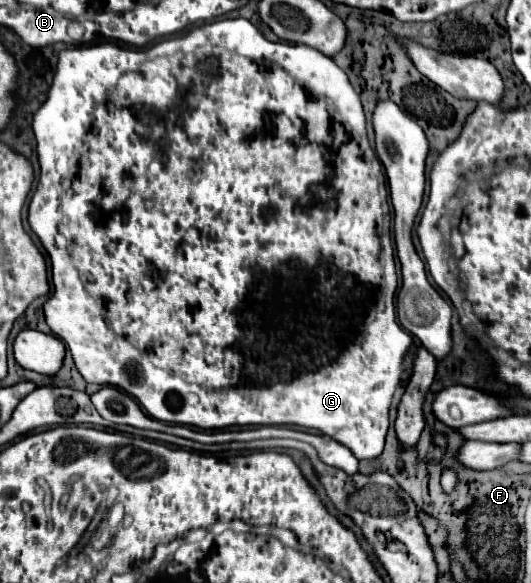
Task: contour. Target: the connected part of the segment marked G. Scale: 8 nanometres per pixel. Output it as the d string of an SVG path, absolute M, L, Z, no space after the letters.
M225 18L217 20L217 22L211 22L211 24L195 26L195 28L187 30L185 36L161 40L147 50L125 50L125 48L119 48L117 44L67 48L59 54L57 74L53 78L53 84L51 84L51 90L49 90L49 96L47 96L45 104L33 116L33 134L35 134L35 140L37 140L39 184L37 184L37 188L33 192L33 198L29 202L27 222L29 222L31 232L41 240L45 252L49 254L51 274L53 274L53 290L51 290L47 302L43 304L43 314L45 314L45 322L51 328L51 332L61 342L65 342L67 350L73 356L75 368L79 370L79 374L87 382L101 384L101 386L107 384L107 386L115 386L115 388L127 392L129 396L133 396L145 408L145 412L151 418L161 420L161 422L169 422L169 424L195 426L195 428L201 428L201 430L221 430L221 428L229 428L229 426L281 425L300 429L311 428L311 430L317 430L321 434L337 440L339 444L347 446L355 454L355 458L359 458L359 460L377 458L383 452L385 434L387 434L387 428L389 428L389 404L391 404L395 388L401 382L403 356L411 348L413 340L397 324L395 306L393 306L393 294L397 290L397 274L394 243L390 233L391 204L386 176L382 164L379 164L374 147L367 140L365 113L361 100L355 94L353 86L349 84L347 74L331 58L327 58L319 50L303 46L303 44L269 42L251 22L245 22L245 18Z

